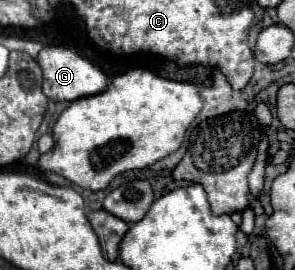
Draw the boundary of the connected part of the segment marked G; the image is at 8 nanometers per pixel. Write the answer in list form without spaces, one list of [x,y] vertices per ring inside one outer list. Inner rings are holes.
[[[49,45],[43,47],[37,55],[37,63],[43,71],[43,93],[53,101],[75,101],[81,97],[97,95],[107,87],[107,75],[97,69],[91,61],[83,59],[75,51],[61,47],[61,45]]]

